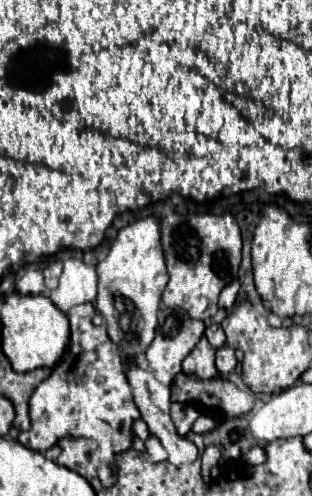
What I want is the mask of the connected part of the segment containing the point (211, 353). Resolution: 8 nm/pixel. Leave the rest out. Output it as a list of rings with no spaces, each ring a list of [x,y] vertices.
[[[201,338],[193,352],[183,360],[183,372],[199,380],[213,380],[219,376],[215,368],[215,348],[211,348],[205,338]]]

